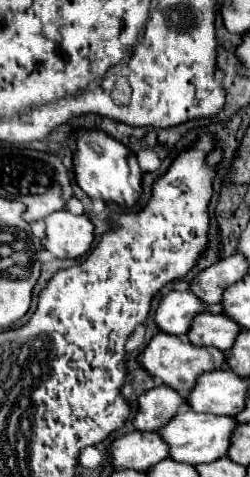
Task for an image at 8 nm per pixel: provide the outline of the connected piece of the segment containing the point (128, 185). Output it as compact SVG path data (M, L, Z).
M78 131L74 139L74 175L80 189L88 193L90 199L102 199L104 203L112 201L120 207L134 207L142 195L142 169L136 153L102 131Z

